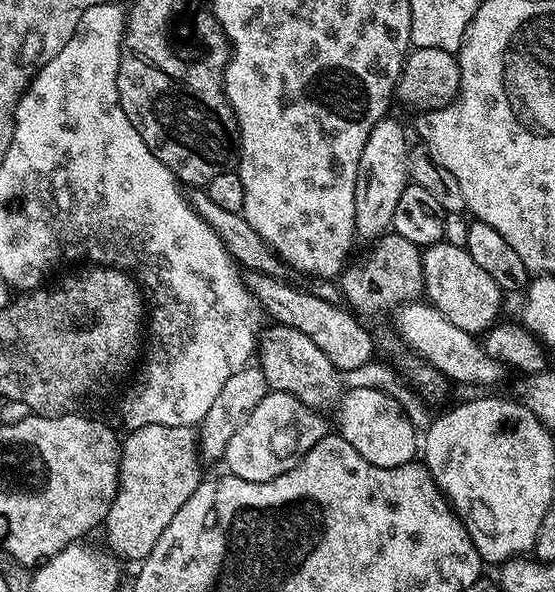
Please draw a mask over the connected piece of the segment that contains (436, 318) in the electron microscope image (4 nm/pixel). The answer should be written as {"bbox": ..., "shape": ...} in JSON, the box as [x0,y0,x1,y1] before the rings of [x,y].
{"bbox":[393,303,505,387],"shape":[[[405,303],[394,312],[393,318],[400,337],[415,350],[412,352],[423,362],[436,367],[452,384],[473,383],[477,387],[491,387],[502,381],[505,364],[489,357],[476,336],[465,329],[457,329],[449,317],[445,317],[430,303]]]}

